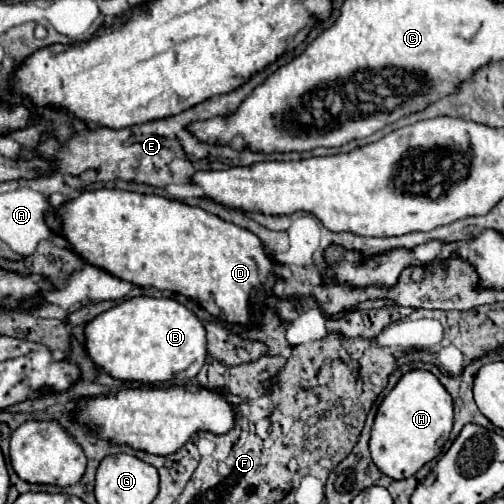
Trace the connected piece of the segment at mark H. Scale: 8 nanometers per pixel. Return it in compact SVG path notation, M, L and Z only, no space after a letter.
M422 370L408 372L400 378L396 388L386 394L378 406L372 426L370 452L374 464L392 480L406 480L414 476L426 462L436 458L452 430L452 398L444 386Z

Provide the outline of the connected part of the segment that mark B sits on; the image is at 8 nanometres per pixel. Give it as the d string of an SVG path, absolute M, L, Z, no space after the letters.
M136 296L98 314L84 326L84 348L90 360L122 382L192 380L206 360L206 332L186 306L172 298Z

